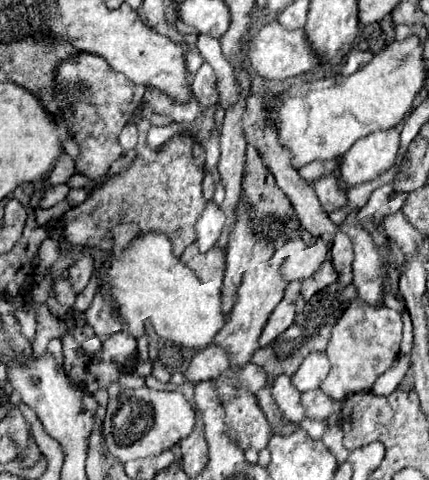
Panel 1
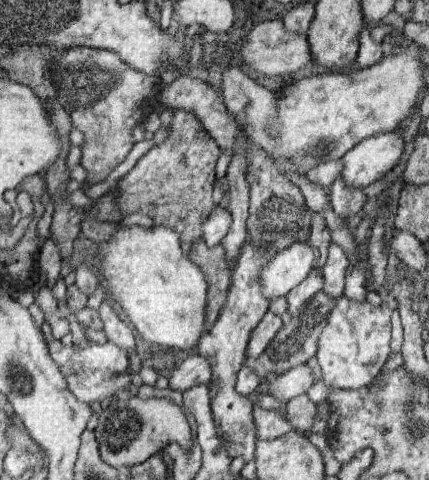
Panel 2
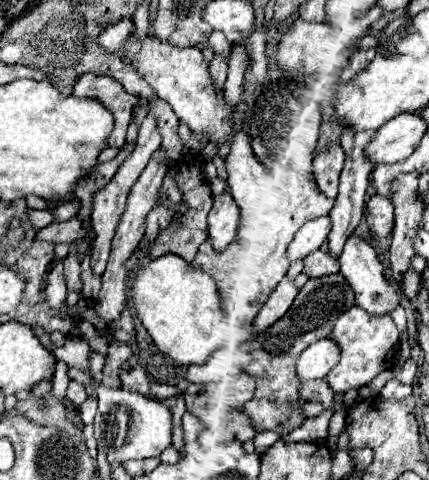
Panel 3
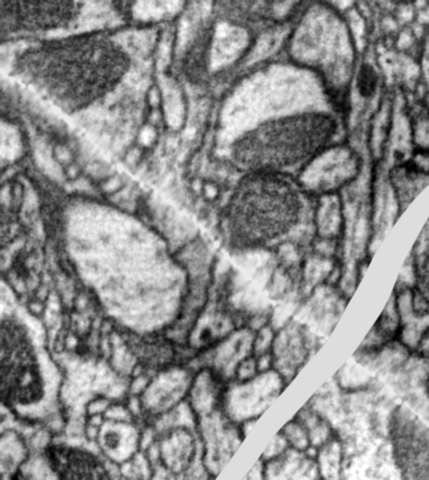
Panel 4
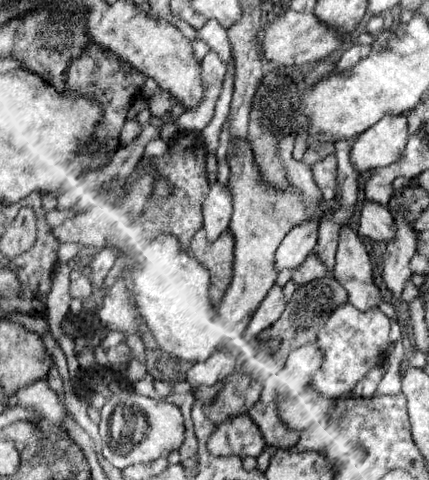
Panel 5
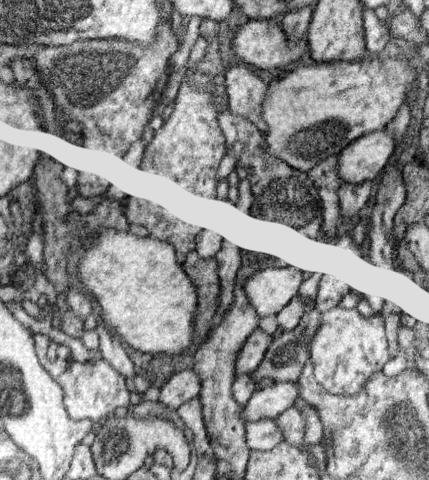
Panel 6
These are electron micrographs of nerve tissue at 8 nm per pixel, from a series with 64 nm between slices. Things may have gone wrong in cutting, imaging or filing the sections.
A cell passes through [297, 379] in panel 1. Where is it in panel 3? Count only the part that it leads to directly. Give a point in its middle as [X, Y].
[315, 363]

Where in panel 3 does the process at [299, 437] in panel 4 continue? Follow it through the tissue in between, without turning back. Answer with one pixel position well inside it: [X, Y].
[316, 391]

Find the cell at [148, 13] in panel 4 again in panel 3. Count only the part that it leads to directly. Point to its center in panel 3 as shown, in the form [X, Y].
[235, 17]

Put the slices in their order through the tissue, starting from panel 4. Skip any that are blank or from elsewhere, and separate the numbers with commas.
4, 6, 2, 1, 5, 3

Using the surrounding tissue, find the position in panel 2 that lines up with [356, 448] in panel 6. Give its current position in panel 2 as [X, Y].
[360, 439]

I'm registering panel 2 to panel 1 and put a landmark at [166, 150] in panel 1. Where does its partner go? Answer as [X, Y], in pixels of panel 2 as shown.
[176, 146]

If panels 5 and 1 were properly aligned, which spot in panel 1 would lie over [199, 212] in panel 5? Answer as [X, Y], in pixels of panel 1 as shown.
[194, 222]

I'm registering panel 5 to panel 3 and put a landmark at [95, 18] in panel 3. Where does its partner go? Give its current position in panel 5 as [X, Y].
[92, 6]

